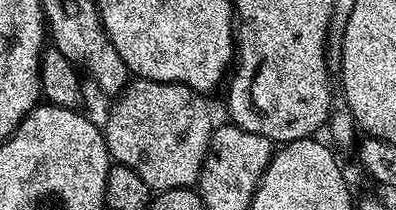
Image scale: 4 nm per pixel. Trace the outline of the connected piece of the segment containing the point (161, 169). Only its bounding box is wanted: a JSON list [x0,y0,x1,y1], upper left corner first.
[102,80,213,191]

